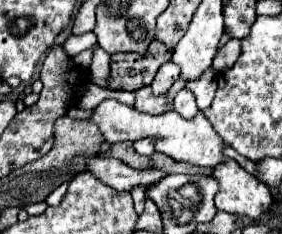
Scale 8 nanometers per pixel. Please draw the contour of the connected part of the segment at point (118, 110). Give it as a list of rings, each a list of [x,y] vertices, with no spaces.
[[[106,99],[96,107],[90,119],[98,125],[98,129],[102,131],[108,143],[138,141],[144,137],[152,137],[152,139],[160,139],[160,151],[170,155],[176,161],[186,161],[200,167],[216,167],[224,159],[224,153],[222,153],[224,141],[220,139],[220,135],[216,135],[212,123],[208,123],[202,111],[198,111],[196,117],[192,119],[182,119],[182,115],[176,115],[176,111],[166,111],[162,115],[146,115],[146,113],[134,111],[132,107],[116,99]]]

